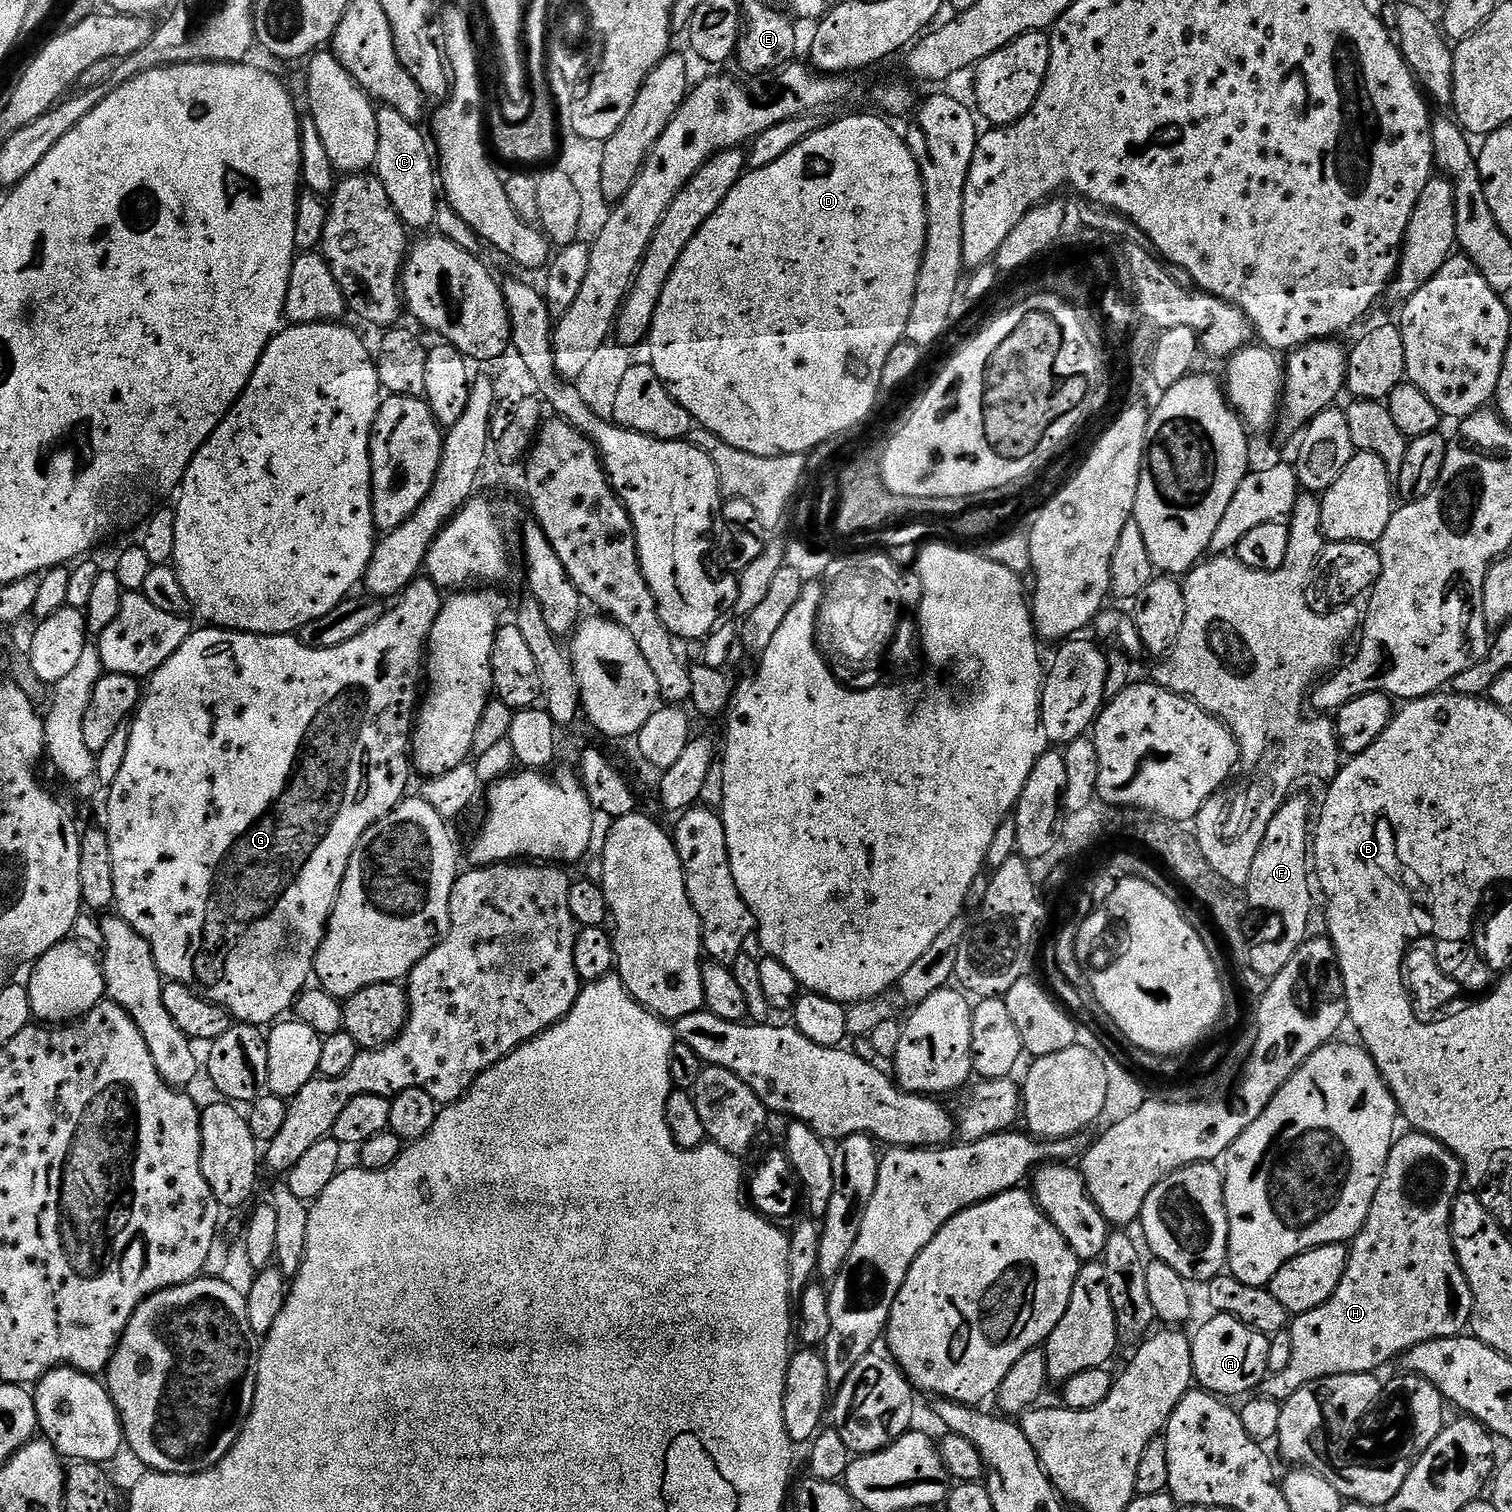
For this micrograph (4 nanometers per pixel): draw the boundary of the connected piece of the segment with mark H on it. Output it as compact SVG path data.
M1408 1130L1408 1133L1401 1135L1395 1141L1386 1158L1386 1170L1382 1174L1382 1182L1378 1186L1378 1194L1374 1194L1374 1202L1370 1206L1370 1214L1362 1226L1362 1230L1351 1241L1348 1249L1348 1265L1346 1274L1342 1274L1342 1282L1338 1282L1338 1290L1334 1290L1332 1297L1322 1306L1310 1310L1306 1314L1295 1317L1291 1321L1290 1331L1293 1338L1293 1354L1291 1355L1290 1364L1286 1370L1276 1375L1269 1375L1262 1385L1263 1395L1268 1396L1271 1400L1281 1402L1289 1400L1298 1390L1302 1390L1310 1382L1330 1378L1338 1374L1362 1374L1363 1372L1375 1373L1376 1368L1383 1364L1388 1364L1392 1359L1403 1357L1405 1352L1409 1352L1414 1346L1422 1342L1430 1342L1438 1338L1447 1336L1461 1335L1469 1327L1472 1319L1472 1291L1468 1285L1466 1274L1456 1257L1456 1251L1452 1245L1452 1207L1456 1197L1462 1191L1462 1185L1465 1183L1464 1166L1460 1160L1448 1149L1442 1142L1438 1142L1434 1137L1426 1135L1424 1132Z

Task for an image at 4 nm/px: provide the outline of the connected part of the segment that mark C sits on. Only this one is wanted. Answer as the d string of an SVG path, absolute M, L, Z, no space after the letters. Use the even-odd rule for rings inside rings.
M387 106L376 109L378 118L378 154L374 174L386 186L394 210L398 210L400 221L409 230L431 229L436 223L436 211L442 199L442 188L438 183L438 164L434 159L430 140L420 133L420 124L402 118L398 110Z

